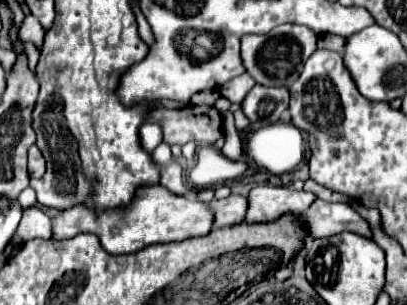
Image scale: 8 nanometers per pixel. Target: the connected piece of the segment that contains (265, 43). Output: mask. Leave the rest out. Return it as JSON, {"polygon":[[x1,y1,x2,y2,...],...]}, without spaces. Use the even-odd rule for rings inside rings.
{"polygon":[[280,24,268,34,246,34,242,36,242,62,246,72,262,86,290,86,302,72,304,62,316,50,314,32,300,24]]}

